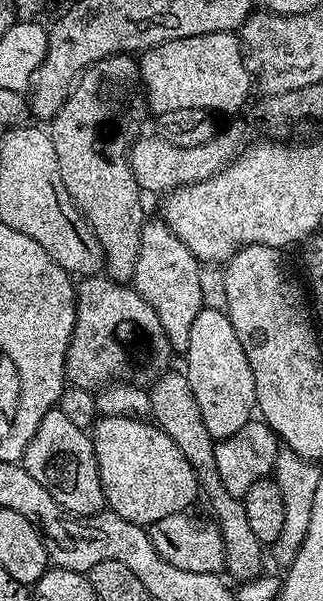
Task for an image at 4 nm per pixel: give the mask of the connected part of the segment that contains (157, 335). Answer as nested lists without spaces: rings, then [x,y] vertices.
[[[93,275],[76,285],[76,322],[64,372],[68,385],[93,391],[113,383],[148,387],[169,372],[172,356],[174,350],[162,331],[162,319],[131,284]]]

